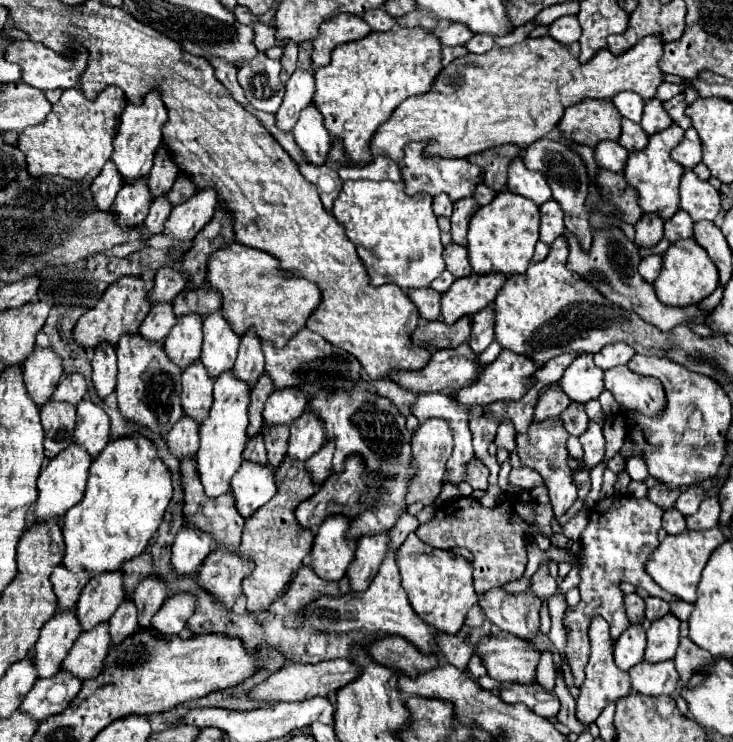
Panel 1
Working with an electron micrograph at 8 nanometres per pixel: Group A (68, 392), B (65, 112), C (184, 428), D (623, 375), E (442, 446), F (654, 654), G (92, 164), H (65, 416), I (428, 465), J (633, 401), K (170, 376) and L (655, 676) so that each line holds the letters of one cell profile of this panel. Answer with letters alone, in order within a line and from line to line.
A
B G
C
D J
E I
F
H
K
L

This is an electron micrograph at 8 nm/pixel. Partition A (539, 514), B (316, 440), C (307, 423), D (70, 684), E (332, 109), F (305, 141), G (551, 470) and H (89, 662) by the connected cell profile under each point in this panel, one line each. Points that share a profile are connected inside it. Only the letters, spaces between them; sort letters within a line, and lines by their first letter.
A
B C
D
E
F
G
H

